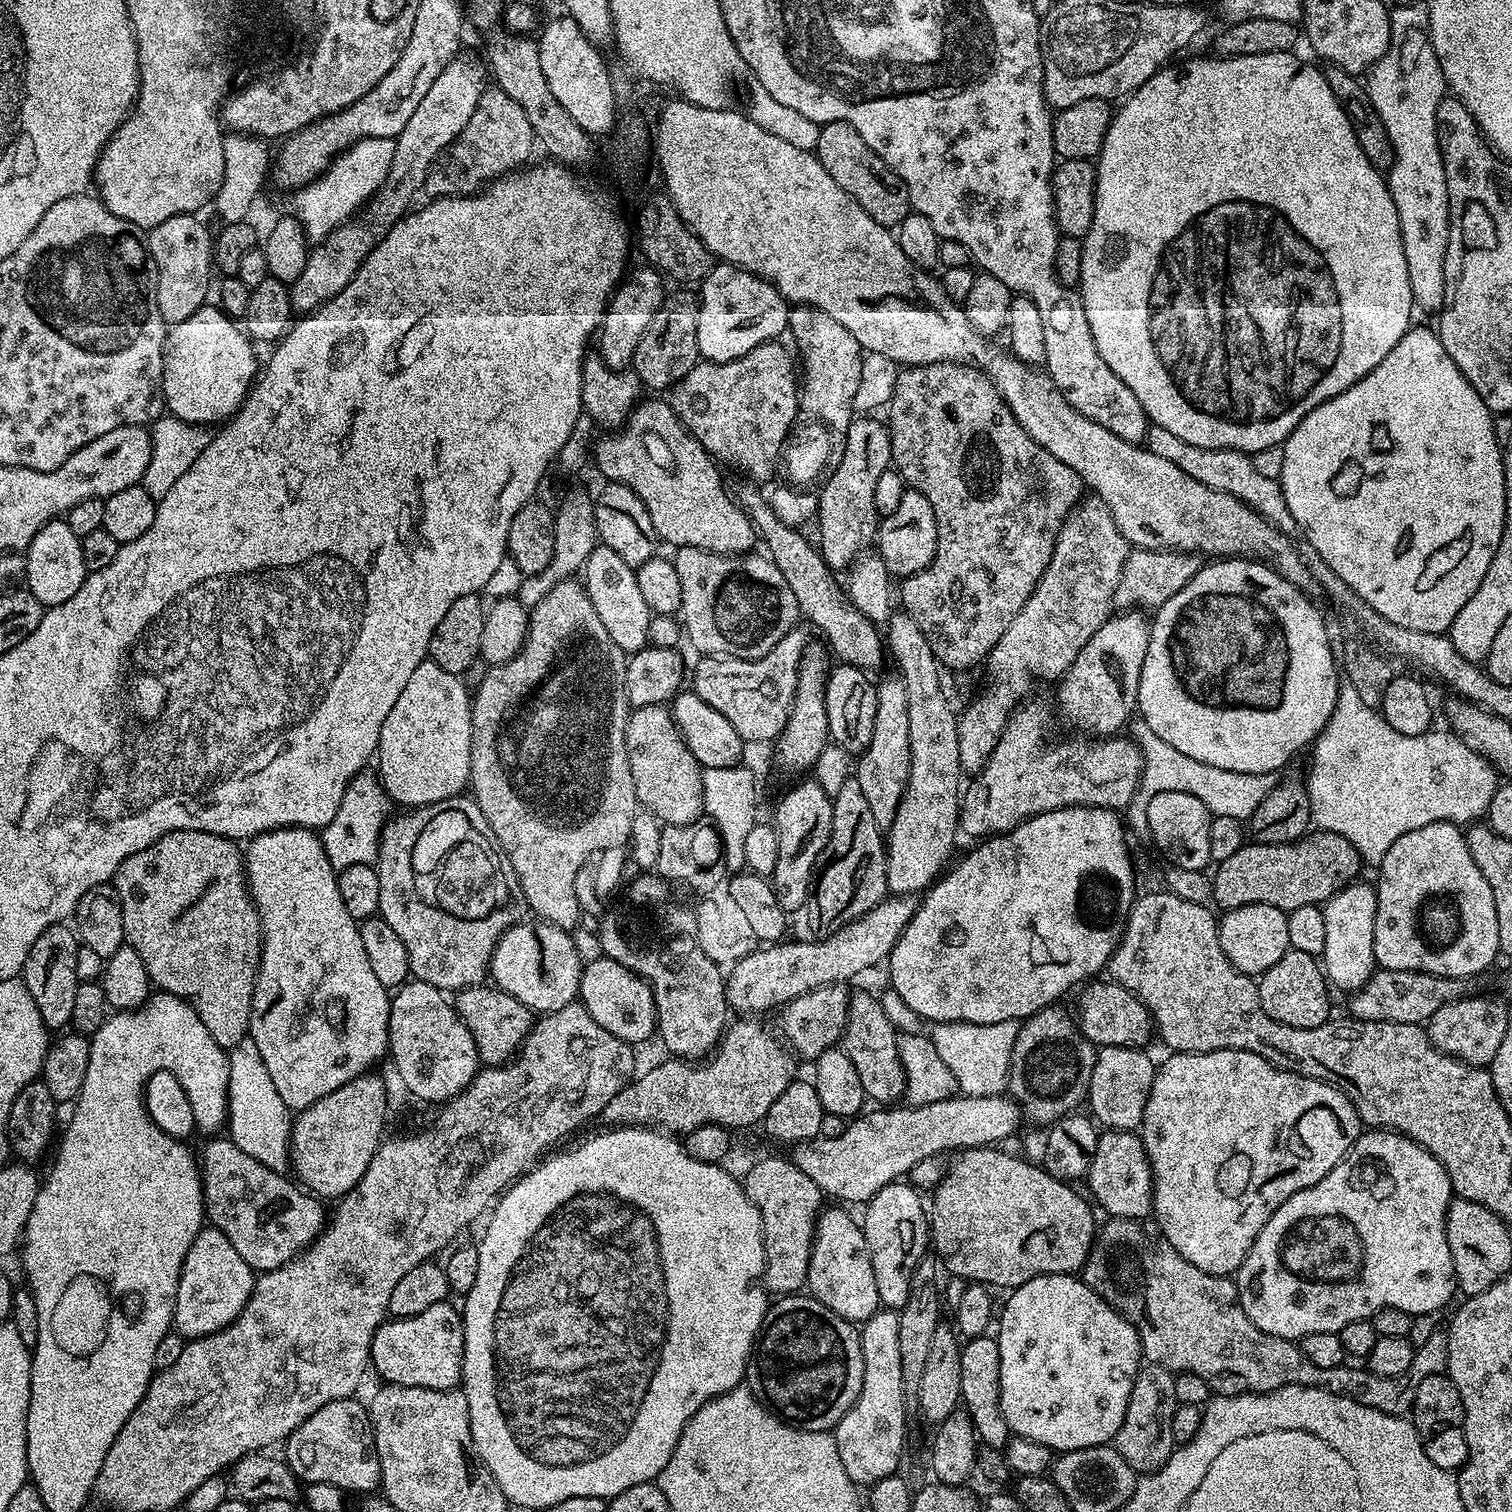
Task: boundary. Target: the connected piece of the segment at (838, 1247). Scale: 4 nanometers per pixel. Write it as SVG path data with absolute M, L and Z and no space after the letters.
M825 1207L817 1216L806 1288L815 1300L822 1302L822 1306L860 1326L882 1308L878 1285L874 1282L874 1262L870 1262L870 1246L861 1225L840 1209L843 1207L832 1207L836 1208Z

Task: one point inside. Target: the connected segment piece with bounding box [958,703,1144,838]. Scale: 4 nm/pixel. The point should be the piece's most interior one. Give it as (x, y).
(1027, 773)

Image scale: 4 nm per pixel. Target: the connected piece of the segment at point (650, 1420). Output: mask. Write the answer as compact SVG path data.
M612 1126L604 1131L608 1132L600 1132L597 1136L592 1136L589 1140L584 1140L581 1144L566 1149L565 1152L553 1151L547 1158L541 1159L539 1163L529 1168L519 1180L513 1180L504 1189L487 1217L489 1220L488 1225L484 1228L484 1237L478 1240L478 1278L471 1290L463 1297L464 1370L462 1391L466 1394L466 1402L470 1410L472 1446L475 1455L488 1467L490 1474L498 1482L498 1486L507 1498L509 1505L515 1507L517 1504L520 1508L546 1510L550 1506L554 1506L554 1502L563 1502L565 1498L575 1498L577 1494L594 1494L611 1498L622 1494L622 1490L630 1490L630 1486L655 1481L660 1475L662 1466L666 1466L666 1462L670 1462L670 1454L674 1454L674 1446L678 1446L678 1438L682 1434L686 1422L690 1418L694 1418L696 1411L706 1402L722 1395L723 1392L741 1387L748 1371L748 1361L752 1350L756 1346L756 1337L760 1334L760 1324L764 1320L764 1315L768 1313L770 1296L762 1283L764 1279L764 1231L754 1202L744 1193L743 1183L737 1177L735 1180L720 1164L698 1162L698 1158L694 1158L675 1135L657 1130L655 1127Z

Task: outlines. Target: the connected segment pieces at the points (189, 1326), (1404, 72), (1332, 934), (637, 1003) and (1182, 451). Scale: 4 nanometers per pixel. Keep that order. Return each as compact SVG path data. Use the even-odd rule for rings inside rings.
M201 1228L194 1238L194 1246L186 1250L186 1262L182 1262L172 1319L175 1331L185 1338L195 1338L209 1336L230 1326L238 1314L242 1314L255 1285L253 1268L238 1250L234 1250L234 1246L230 1246L230 1238L217 1228Z
M1427 3L1408 4L1405 8L1391 9L1392 44L1388 52L1366 73L1366 91L1372 109L1378 114L1392 144L1393 161L1386 172L1388 189L1398 210L1398 222L1402 234L1402 246L1406 254L1406 270L1410 274L1410 290L1417 309L1425 308L1432 314L1439 313L1444 304L1444 279L1442 266L1446 262L1448 241L1448 195L1446 194L1446 170L1440 153L1440 139L1436 133L1438 106L1446 99L1444 71L1434 54L1434 46L1428 37Z
M1353 882L1346 885L1324 903L1326 918L1326 950L1322 957L1325 977L1333 989L1341 988L1351 994L1377 971L1374 954L1374 918L1376 917L1376 889L1371 883Z
M603 954L596 961L583 965L578 1000L602 1030L627 1044L639 1046L657 1031L656 1003L648 981L641 980L635 972Z
M1155 426L1148 429L1146 447L1148 451L1158 454L1158 458L1166 458L1166 462L1174 462L1178 470L1202 482L1202 486L1210 486L1210 490L1225 492L1234 498L1246 501L1258 515L1269 520L1279 532L1292 534L1297 531L1294 514L1290 514L1290 506L1286 506L1286 498L1280 489L1279 480L1265 478L1262 474L1258 474L1258 470L1254 470L1254 462L1249 453L1236 452L1233 448L1190 446L1190 442L1182 442L1182 438L1170 434L1170 430L1162 430Z

